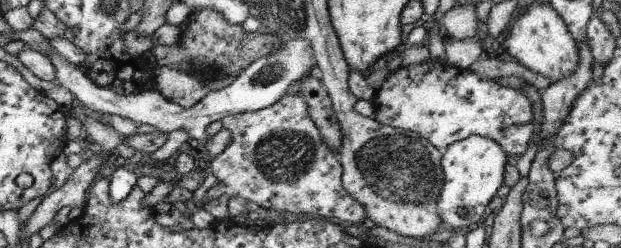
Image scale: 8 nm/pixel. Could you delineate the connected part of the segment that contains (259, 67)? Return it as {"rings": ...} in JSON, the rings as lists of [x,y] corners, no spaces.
{"rings":[[[291,38],[281,47],[276,47],[270,54],[256,59],[241,71],[227,87],[219,91],[210,91],[202,100],[199,100],[191,109],[180,108],[177,104],[167,101],[155,88],[149,88],[138,94],[115,95],[109,90],[95,86],[84,76],[78,66],[70,64],[55,50],[46,55],[54,69],[55,81],[79,101],[83,107],[99,113],[116,115],[138,125],[148,124],[156,131],[169,133],[182,129],[188,133],[190,140],[198,146],[207,144],[209,136],[205,134],[206,125],[221,121],[228,115],[257,111],[275,103],[284,93],[290,92],[300,79],[309,73],[315,66],[311,48],[302,39]]]}

